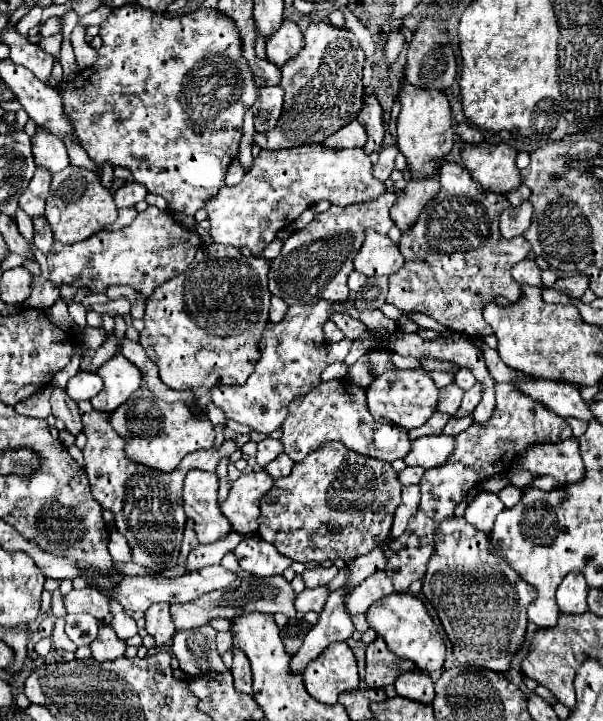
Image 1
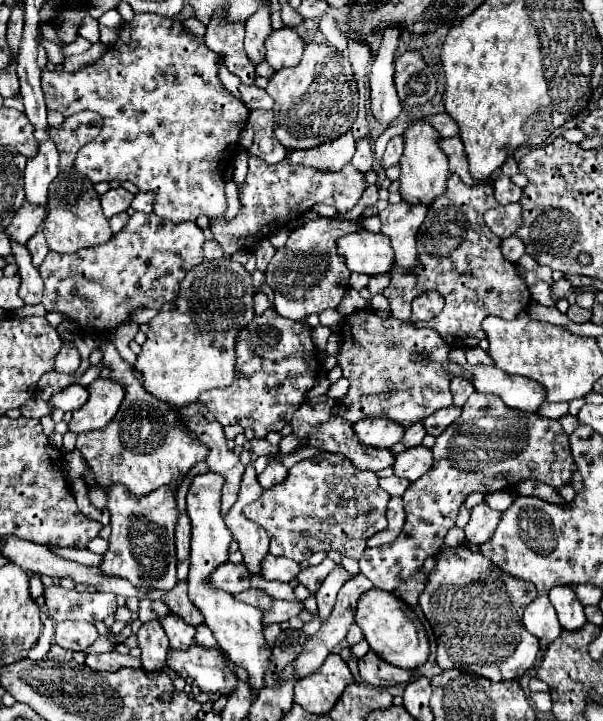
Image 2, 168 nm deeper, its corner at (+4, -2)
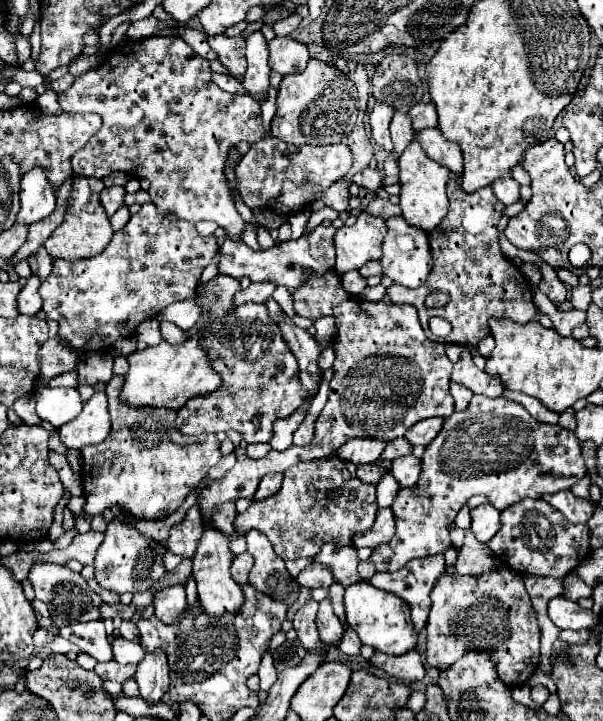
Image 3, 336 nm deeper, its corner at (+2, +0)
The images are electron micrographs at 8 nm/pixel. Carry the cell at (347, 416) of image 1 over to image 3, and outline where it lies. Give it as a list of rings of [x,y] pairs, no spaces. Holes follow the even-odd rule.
[[[372,463],[372,465],[360,465],[358,471],[356,471],[356,475],[358,475],[360,481],[364,481],[364,483],[368,483],[368,485],[378,485],[378,483],[380,483],[380,477],[384,475],[382,471],[384,471],[384,469],[382,469],[380,465]]]

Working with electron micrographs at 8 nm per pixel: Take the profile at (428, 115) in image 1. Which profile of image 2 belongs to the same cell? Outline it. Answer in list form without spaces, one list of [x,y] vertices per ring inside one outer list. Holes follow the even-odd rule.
[[[424,119],[414,121],[406,131],[404,131],[404,153],[400,159],[400,195],[408,203],[432,203],[438,195],[444,193],[446,189],[446,179],[450,175],[448,171],[448,159],[446,153],[440,149],[440,135],[438,131]]]

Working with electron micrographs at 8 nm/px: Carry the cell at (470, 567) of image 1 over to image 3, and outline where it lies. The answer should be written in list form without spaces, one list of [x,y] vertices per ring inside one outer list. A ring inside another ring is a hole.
[[[508,569],[480,577],[442,575],[430,597],[432,609],[426,625],[428,665],[444,671],[466,651],[486,649],[492,651],[498,675],[508,687],[528,683],[540,661],[540,627],[520,575]]]

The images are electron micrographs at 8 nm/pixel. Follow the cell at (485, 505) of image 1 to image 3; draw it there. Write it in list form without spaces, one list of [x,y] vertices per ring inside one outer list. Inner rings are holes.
[[[486,503],[472,509],[470,515],[472,515],[472,533],[480,543],[488,543],[500,529],[500,511]]]

